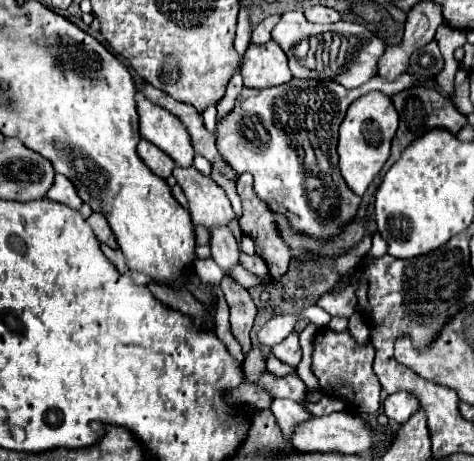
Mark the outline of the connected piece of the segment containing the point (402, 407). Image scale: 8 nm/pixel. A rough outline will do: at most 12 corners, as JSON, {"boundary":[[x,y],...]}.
{"boundary":[[394,392],[384,400],[384,414],[406,422],[420,402],[412,392]]}

